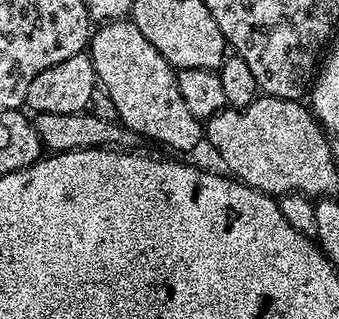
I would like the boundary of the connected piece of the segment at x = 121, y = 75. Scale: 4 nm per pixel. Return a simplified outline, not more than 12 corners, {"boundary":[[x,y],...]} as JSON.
{"boundary":[[131,19],[101,23],[90,55],[132,132],[192,152],[205,125],[177,69]]}

